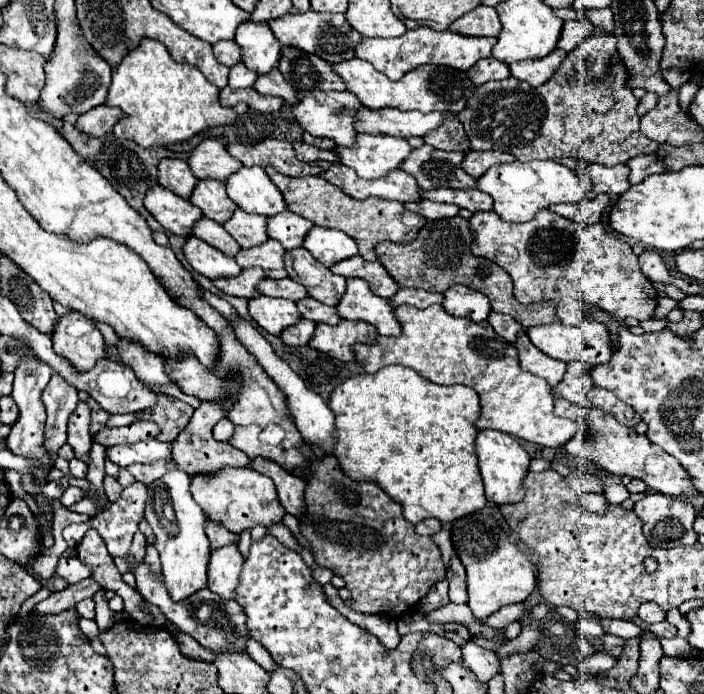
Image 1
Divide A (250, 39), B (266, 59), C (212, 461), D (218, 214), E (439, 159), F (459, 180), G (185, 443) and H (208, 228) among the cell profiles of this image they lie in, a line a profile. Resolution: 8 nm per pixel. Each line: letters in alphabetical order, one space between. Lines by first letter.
A B
C G
D
E F
H

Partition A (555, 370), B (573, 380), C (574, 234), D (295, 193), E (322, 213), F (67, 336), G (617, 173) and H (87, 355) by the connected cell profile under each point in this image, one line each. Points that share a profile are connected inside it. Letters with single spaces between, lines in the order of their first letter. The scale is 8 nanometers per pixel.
A
B
C
D E
F H
G

